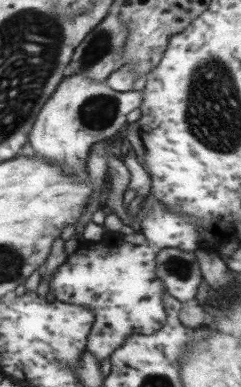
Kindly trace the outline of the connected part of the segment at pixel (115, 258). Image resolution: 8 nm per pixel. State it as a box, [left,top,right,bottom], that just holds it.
[49,241,167,362]

